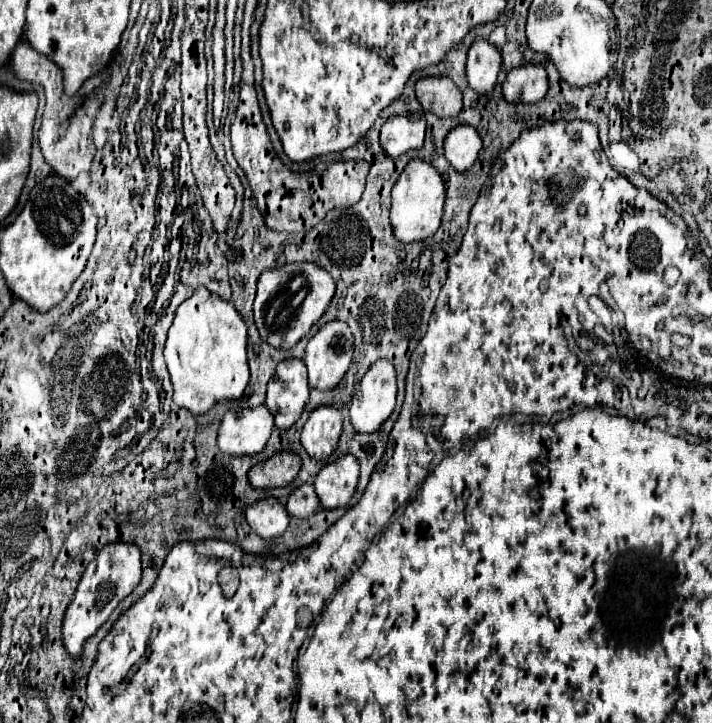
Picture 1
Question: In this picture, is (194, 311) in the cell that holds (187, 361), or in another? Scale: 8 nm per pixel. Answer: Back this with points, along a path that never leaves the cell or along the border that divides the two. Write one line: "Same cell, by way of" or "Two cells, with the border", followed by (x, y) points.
Same cell, by way of (185, 336)

